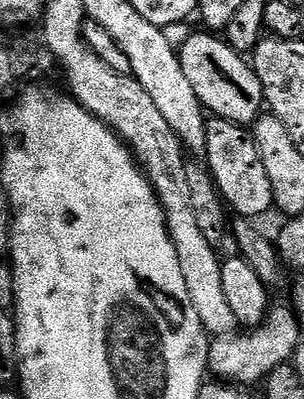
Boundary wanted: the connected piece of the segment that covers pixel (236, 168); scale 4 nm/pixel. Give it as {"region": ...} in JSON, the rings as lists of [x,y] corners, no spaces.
{"region":[[[220,118],[214,119],[205,129],[204,150],[204,155],[209,156],[207,167],[217,184],[218,192],[221,193],[222,201],[232,211],[234,208],[241,218],[261,216],[268,208],[274,207],[271,182],[267,178],[267,170],[263,170],[256,139],[245,132],[248,131],[240,124],[230,124]]]}

